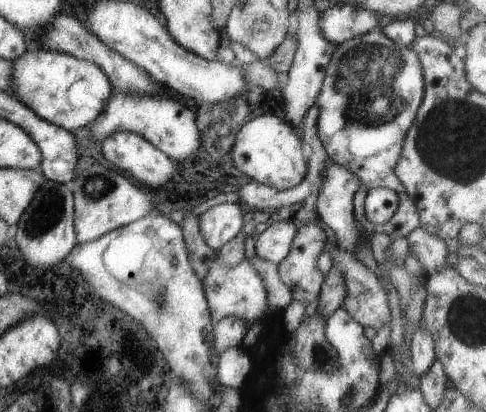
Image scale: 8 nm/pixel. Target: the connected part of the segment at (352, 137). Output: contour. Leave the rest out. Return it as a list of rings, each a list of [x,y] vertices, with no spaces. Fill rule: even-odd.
[[[379,30],[356,35],[339,45],[331,57],[322,79],[322,86],[316,97],[318,118],[315,120],[320,139],[326,154],[331,162],[335,162],[358,177],[360,189],[354,193],[352,199],[353,217],[359,229],[372,235],[372,233],[385,233],[393,241],[397,237],[406,235],[419,226],[416,207],[404,191],[404,185],[395,177],[394,167],[400,156],[402,143],[407,129],[416,114],[416,109],[423,95],[422,67],[417,55],[409,47],[399,46],[385,37]],[[385,187],[392,189],[397,197],[397,208],[392,217],[381,225],[373,224],[365,219],[363,214],[363,200],[367,189]]]

